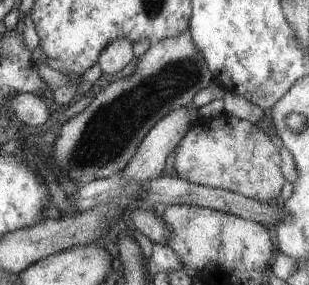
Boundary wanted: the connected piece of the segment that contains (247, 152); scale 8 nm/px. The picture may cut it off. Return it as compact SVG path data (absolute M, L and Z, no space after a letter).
M224 111L215 118L202 118L192 123L173 150L172 165L178 178L193 184L234 192L257 202L273 203L285 181L280 172L278 148L272 144L266 133L257 124L238 119Z

